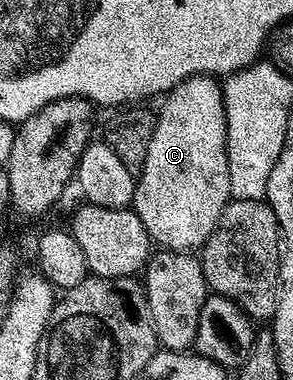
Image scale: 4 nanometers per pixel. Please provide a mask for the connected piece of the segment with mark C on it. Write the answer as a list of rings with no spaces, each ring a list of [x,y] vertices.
[[[193,76],[177,84],[162,102],[162,109],[156,112],[152,142],[148,142],[148,158],[144,158],[144,166],[136,176],[132,210],[144,222],[144,230],[148,230],[151,241],[159,249],[193,253],[214,233],[220,214],[232,199],[222,86],[215,77]]]

